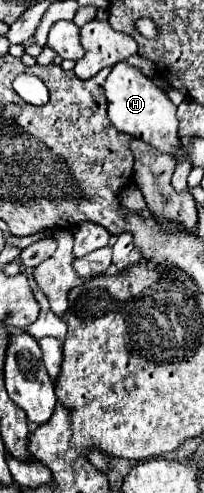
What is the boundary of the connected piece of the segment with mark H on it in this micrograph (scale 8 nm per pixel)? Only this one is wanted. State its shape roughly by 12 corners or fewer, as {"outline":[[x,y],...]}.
{"outline":[[125,61],[107,83],[111,123],[179,153],[177,107]]}

